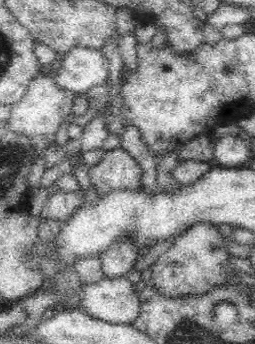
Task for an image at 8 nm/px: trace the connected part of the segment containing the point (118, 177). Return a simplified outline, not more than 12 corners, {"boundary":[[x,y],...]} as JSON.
{"boundary":[[124,149],[87,171],[98,197],[140,189],[142,169]]}

